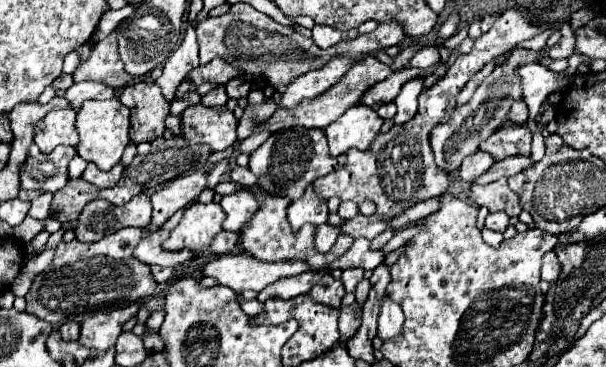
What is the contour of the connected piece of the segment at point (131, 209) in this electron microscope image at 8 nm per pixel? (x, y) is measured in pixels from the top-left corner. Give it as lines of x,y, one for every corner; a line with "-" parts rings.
146,192
138,194
124,206
112,206
106,200
92,200
82,210
74,234
80,242
96,242
126,226
146,228
150,220
152,220
152,202

